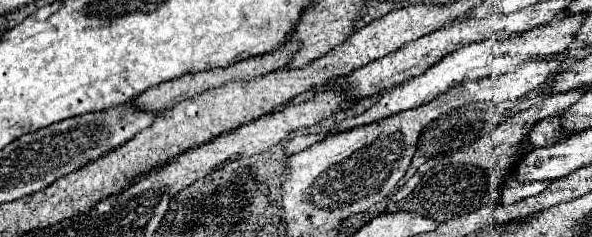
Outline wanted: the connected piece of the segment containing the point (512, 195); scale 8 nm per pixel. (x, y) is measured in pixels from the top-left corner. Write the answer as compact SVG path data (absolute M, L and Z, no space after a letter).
M511 168L509 174L505 176L503 180L503 188L501 188L501 204L513 204L521 198L527 198L527 196L535 196L539 194L541 190L545 190L549 186L549 182L533 182L533 184L515 184L511 180L511 176L515 174L515 170Z

